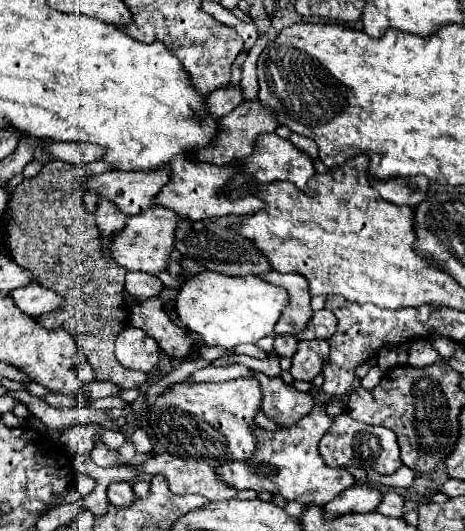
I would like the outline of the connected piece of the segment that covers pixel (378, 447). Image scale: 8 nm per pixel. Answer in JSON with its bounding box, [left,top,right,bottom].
[320,412,402,476]

